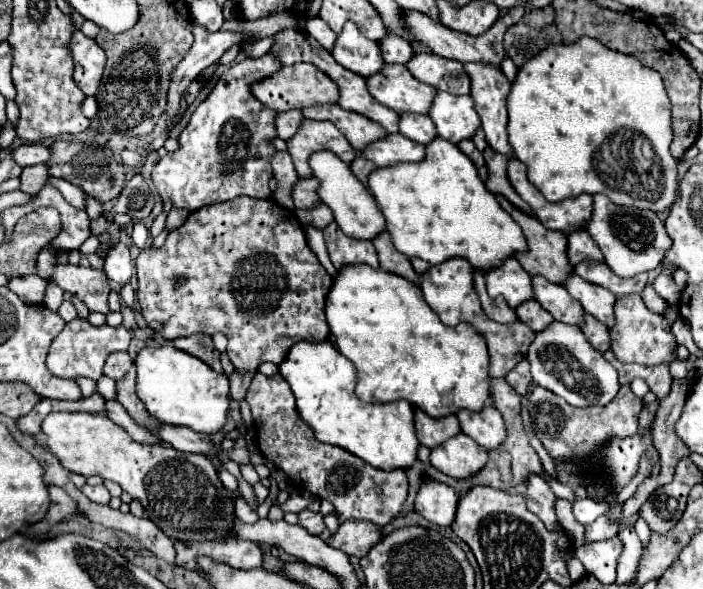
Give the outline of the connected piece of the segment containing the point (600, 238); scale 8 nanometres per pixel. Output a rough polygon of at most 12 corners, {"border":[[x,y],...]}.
{"border":[[594,195],[586,231],[624,279],[672,247],[656,213]]}

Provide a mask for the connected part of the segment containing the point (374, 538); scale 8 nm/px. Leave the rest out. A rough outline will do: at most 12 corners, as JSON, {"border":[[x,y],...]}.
{"border":[[346,521],[326,541],[354,557],[382,539],[374,523]]}

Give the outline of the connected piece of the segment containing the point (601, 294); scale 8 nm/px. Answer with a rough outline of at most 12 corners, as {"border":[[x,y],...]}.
{"border":[[572,275],[564,287],[586,313],[614,327],[614,293]]}

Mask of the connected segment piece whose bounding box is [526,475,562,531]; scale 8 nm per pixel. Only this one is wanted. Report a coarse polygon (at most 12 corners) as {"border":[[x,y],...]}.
{"border":[[532,475],[526,503],[548,531],[562,525],[554,511],[556,495],[544,479]]}

